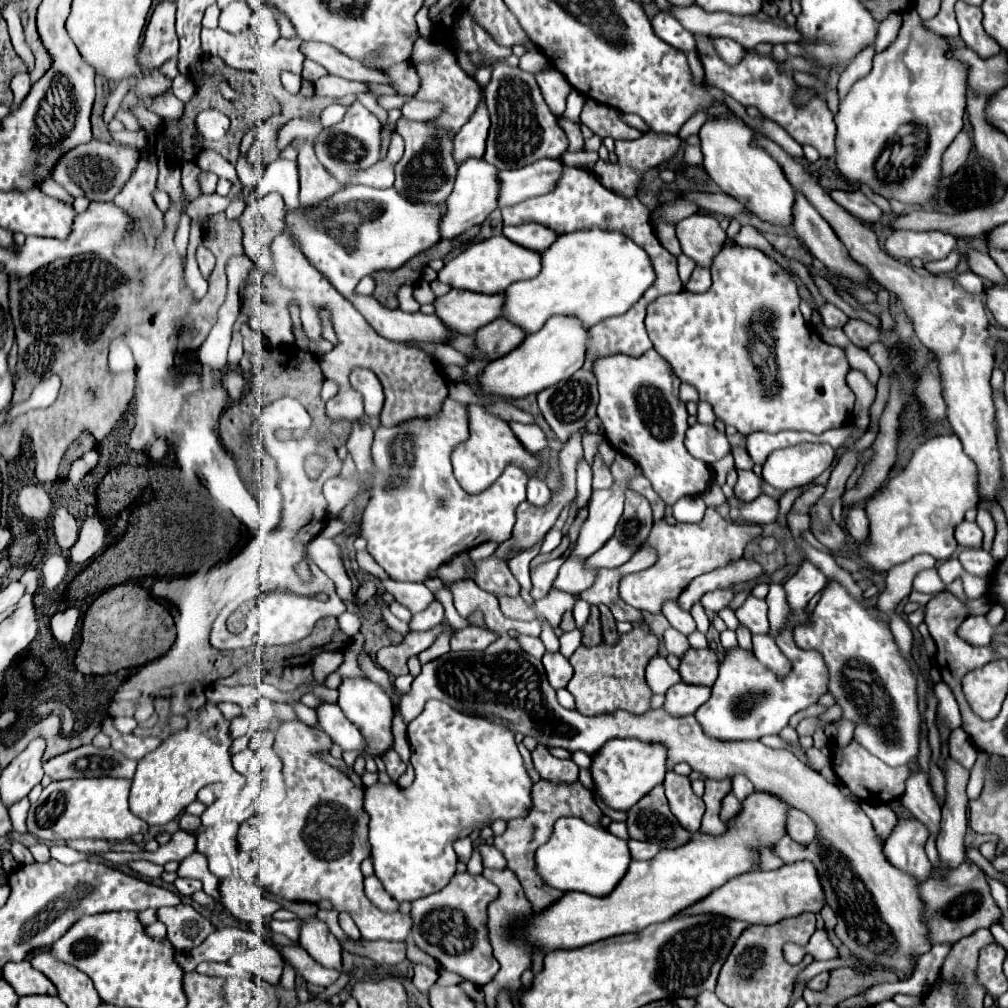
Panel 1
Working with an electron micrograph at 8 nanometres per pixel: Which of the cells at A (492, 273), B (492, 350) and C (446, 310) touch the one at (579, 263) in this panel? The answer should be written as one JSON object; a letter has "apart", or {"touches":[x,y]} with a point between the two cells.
{"A":{"touches":[530,277]},"B":{"touches":[514,324]},"C":{"touches":[502,305]}}

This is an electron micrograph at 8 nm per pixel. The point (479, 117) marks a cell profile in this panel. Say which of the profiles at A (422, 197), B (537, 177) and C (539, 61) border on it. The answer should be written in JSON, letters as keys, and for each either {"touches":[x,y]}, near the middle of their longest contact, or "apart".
{"A":{"touches":[452,153]},"B":"apart","C":"apart"}

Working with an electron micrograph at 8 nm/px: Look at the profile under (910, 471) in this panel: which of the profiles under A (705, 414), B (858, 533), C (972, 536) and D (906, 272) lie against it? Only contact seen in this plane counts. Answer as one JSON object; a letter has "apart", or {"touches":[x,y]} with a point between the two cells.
{"A":"apart","B":{"touches":[868,527]},"C":{"touches":[954,533]},"D":{"touches":[973,461]}}

